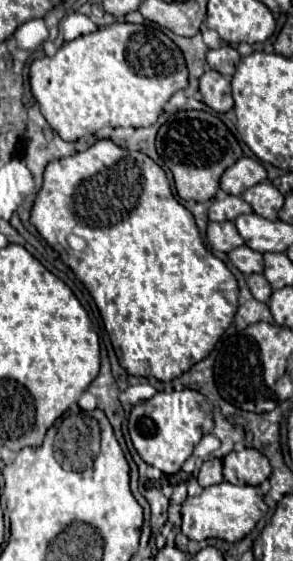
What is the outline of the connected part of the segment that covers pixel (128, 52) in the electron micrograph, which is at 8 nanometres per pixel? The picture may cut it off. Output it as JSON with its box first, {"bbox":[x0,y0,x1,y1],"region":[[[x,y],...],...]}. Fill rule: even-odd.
{"bbox":[31,23,187,141],"region":[[[113,23],[65,43],[53,57],[33,61],[31,93],[47,123],[63,141],[77,141],[103,127],[149,127],[169,97],[187,87],[181,51],[155,25]]]}

